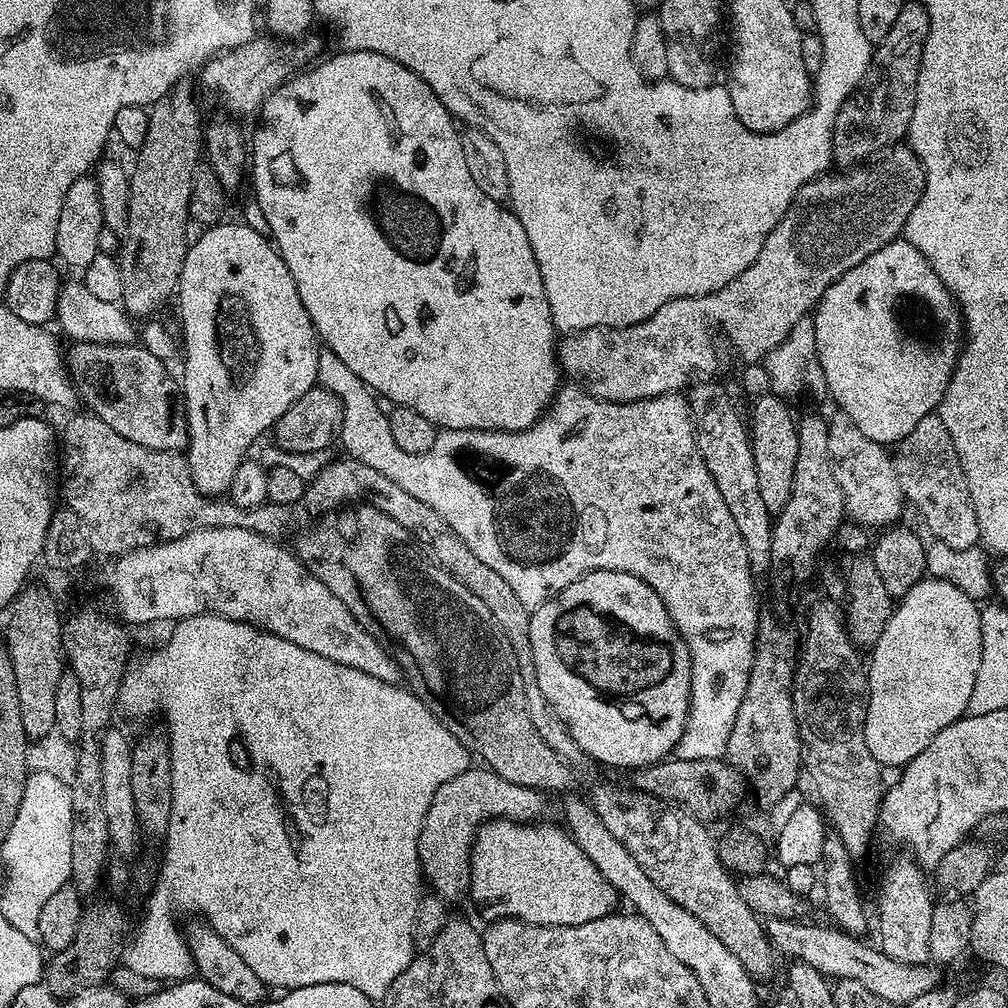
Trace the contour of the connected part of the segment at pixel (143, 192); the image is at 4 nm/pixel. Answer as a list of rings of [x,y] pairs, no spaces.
[[[177,82],[172,88],[167,89],[164,97],[157,104],[151,105],[149,116],[149,129],[146,133],[146,140],[140,149],[135,153],[136,169],[131,169],[129,182],[129,218],[126,235],[122,240],[122,247],[118,253],[120,261],[120,269],[122,270],[122,286],[124,287],[124,298],[122,307],[129,316],[139,318],[139,316],[148,316],[151,312],[156,312],[168,299],[173,299],[174,293],[180,286],[180,275],[182,274],[182,266],[184,259],[188,253],[189,242],[186,238],[186,226],[190,223],[188,215],[188,203],[190,202],[190,194],[192,193],[192,179],[196,176],[198,165],[196,163],[202,160],[202,141],[204,139],[205,129],[200,122],[200,108],[196,105],[196,96],[192,93],[192,88],[188,82]]]

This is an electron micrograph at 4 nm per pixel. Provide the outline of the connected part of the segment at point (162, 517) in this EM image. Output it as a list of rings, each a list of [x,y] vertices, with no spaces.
[[[83,414],[68,421],[60,436],[62,470],[67,482],[62,486],[65,505],[82,519],[93,553],[114,558],[134,549],[177,540],[200,528],[246,528],[268,539],[280,537],[290,526],[289,509],[282,504],[265,503],[258,508],[240,508],[223,497],[203,496],[194,486],[188,459],[185,455],[168,451],[152,451],[140,447],[117,434],[96,416]]]

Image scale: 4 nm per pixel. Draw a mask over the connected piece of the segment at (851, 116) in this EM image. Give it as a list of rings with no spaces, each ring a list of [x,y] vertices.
[[[920,2],[905,3],[890,34],[875,45],[860,87],[848,97],[842,110],[838,110],[832,135],[832,159],[841,169],[863,165],[907,137],[910,118],[914,114],[920,59],[927,37],[928,9]]]

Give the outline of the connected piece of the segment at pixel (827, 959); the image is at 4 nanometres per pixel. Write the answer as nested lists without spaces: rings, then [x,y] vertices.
[[[767,918],[763,921],[764,932],[768,935],[768,941],[771,942],[773,949],[777,953],[792,956],[788,958],[793,958],[795,961],[803,961],[805,964],[814,966],[814,970],[818,970],[820,975],[826,976],[829,978],[835,978],[836,980],[853,980],[854,982],[862,982],[862,986],[866,986],[866,990],[871,990],[873,994],[878,994],[878,998],[886,998],[886,1002],[890,1002],[894,1006],[907,1006],[911,1000],[918,998],[918,994],[926,994],[930,990],[941,987],[942,980],[940,980],[941,969],[936,966],[929,966],[928,964],[907,964],[906,962],[898,962],[894,958],[890,958],[886,953],[880,951],[879,947],[873,946],[872,948],[865,942],[863,939],[857,938],[849,934],[849,932],[842,932],[839,928],[835,926],[827,926],[828,928],[823,928],[820,924],[800,924],[804,922],[797,922],[796,920],[783,920],[782,918]]]

